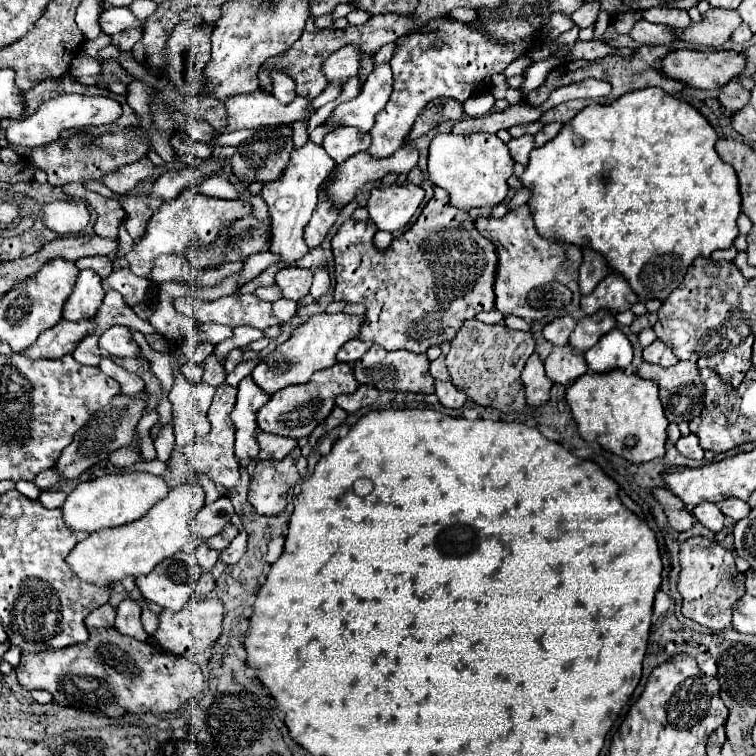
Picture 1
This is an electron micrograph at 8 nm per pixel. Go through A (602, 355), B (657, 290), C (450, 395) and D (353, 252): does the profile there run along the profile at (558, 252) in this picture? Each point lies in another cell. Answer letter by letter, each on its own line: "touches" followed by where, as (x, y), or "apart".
A: apart
B: touches (546, 238)
C: apart
D: touches (497, 259)

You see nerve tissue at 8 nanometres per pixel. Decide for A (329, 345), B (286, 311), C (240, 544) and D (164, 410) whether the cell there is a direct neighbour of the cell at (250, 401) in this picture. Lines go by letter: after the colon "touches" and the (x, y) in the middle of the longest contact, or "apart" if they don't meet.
A: touches (259, 386)
B: apart
C: apart
D: apart

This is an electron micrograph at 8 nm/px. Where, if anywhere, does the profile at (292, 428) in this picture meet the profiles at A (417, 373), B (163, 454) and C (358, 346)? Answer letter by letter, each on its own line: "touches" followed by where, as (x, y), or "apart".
A: touches (354, 375)
B: apart
C: touches (344, 362)

